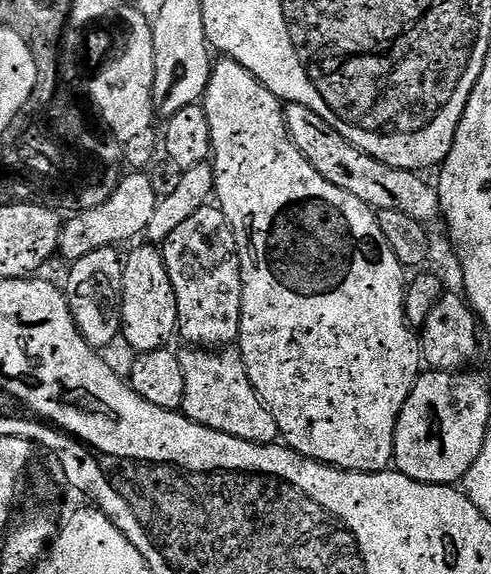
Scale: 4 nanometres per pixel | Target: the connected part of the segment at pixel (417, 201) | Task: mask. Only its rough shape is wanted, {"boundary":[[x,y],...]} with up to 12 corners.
{"boundary":[[287,104],[292,143],[371,209],[439,220],[438,190]]}

